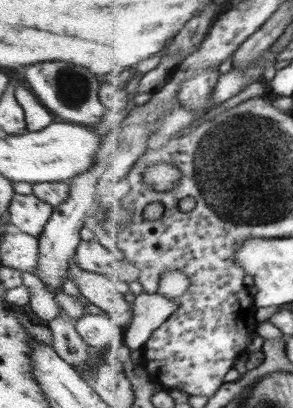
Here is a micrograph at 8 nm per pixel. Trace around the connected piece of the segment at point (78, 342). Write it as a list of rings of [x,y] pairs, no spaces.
[[[59,309],[57,318],[51,323],[45,324],[51,331],[52,349],[67,364],[87,365],[88,344],[76,333],[73,320]]]

